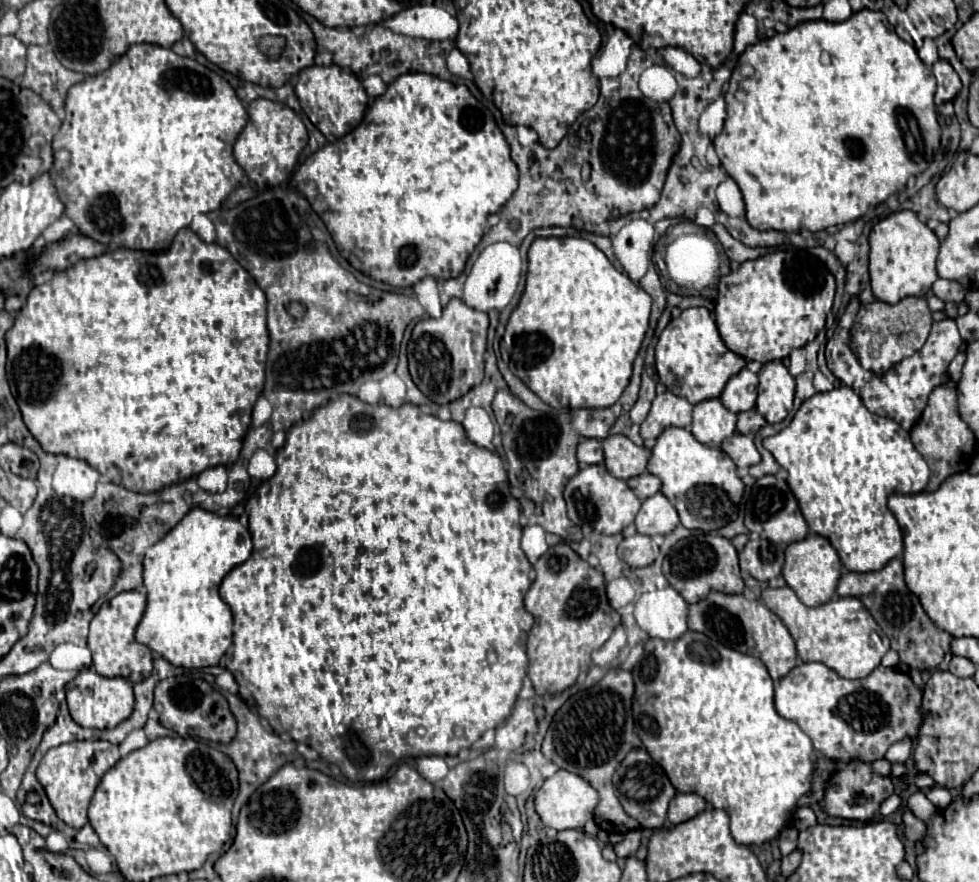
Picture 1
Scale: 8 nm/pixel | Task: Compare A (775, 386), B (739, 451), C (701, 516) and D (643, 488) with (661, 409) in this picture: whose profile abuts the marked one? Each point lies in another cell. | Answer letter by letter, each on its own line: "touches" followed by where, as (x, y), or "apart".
A: apart
B: apart
C: touches (670, 426)
D: apart

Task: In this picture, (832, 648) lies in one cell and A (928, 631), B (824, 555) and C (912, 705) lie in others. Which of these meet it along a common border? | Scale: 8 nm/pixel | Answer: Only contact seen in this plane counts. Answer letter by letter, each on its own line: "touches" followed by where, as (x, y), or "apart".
A: touches (869, 614)
B: touches (804, 602)
C: touches (837, 672)

